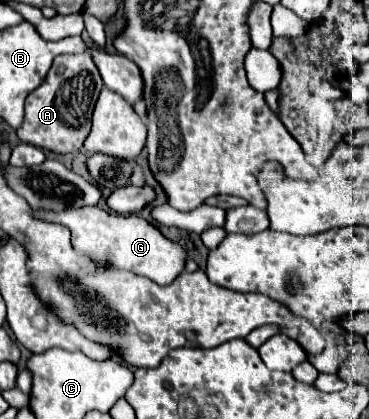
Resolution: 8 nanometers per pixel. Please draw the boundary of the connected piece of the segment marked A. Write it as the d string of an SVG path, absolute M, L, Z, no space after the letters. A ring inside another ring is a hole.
M88 52L56 56L44 82L26 98L24 122L16 130L18 138L26 144L48 148L52 152L76 152L82 148L90 124L92 108L96 106L102 90L102 78Z

